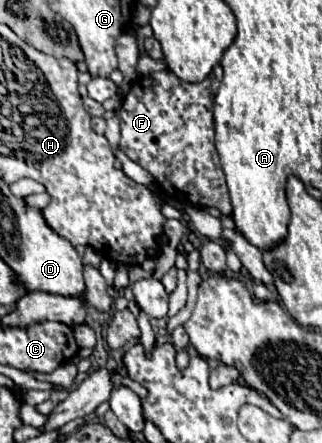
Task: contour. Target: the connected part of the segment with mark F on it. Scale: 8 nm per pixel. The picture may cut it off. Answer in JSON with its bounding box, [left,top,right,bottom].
[119,65,231,215]

